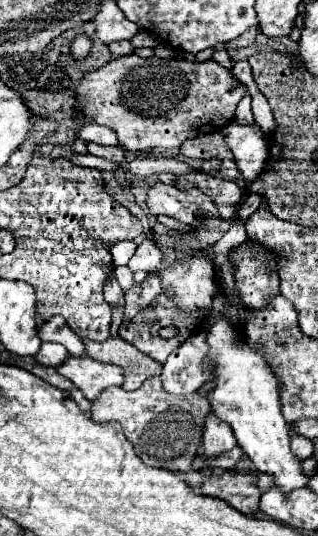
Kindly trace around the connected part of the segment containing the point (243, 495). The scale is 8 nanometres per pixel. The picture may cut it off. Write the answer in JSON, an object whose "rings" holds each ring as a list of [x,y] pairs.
{"rings":[[[225,474],[221,478],[209,476],[205,484],[201,486],[201,492],[213,498],[219,498],[227,502],[231,508],[237,508],[239,512],[245,512],[247,516],[257,512],[259,506],[259,490],[255,486],[257,476],[251,474]]]}

